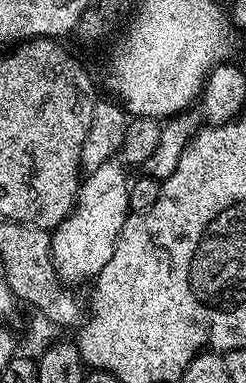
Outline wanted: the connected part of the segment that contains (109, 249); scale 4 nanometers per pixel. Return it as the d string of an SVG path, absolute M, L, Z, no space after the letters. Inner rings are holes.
M113 158L90 172L79 184L75 207L67 214L65 221L61 221L59 226L50 232L51 260L64 284L94 280L95 276L101 273L101 269L105 269L109 257L113 257L117 237L129 214L129 178L127 179L123 170L124 164L118 158Z

